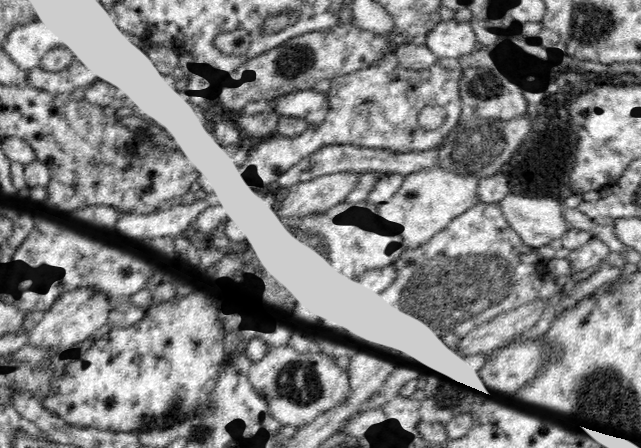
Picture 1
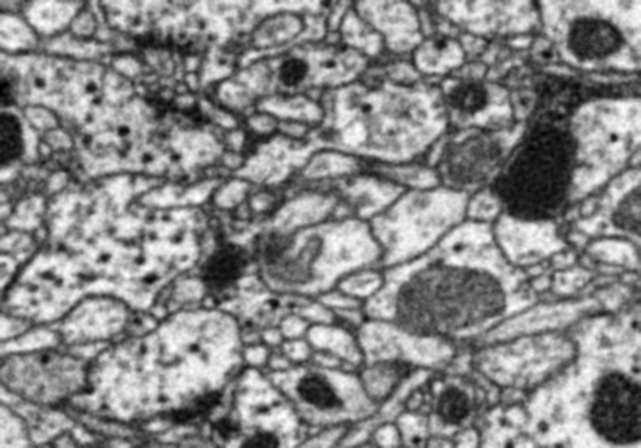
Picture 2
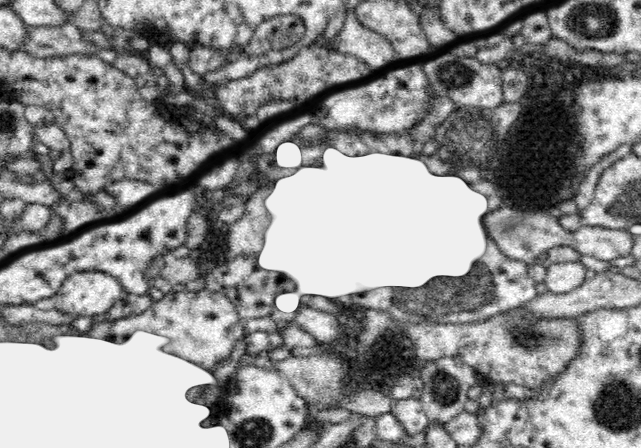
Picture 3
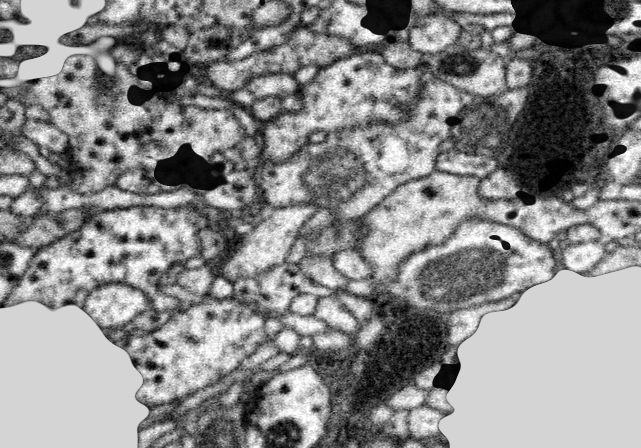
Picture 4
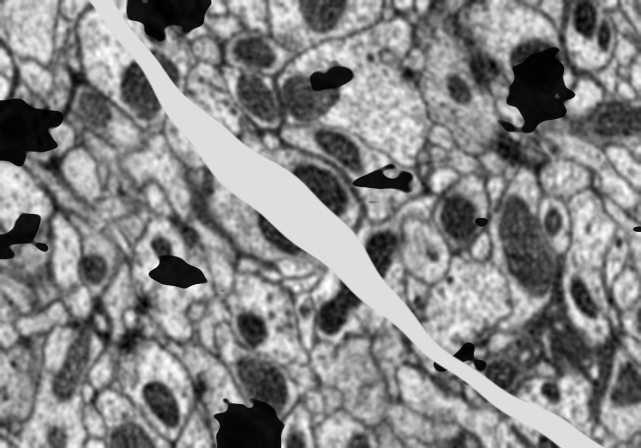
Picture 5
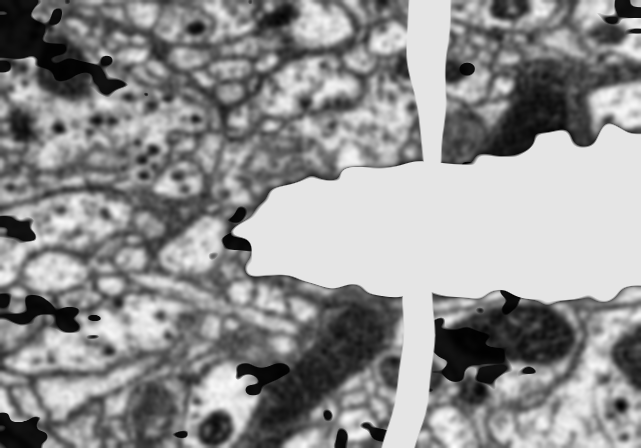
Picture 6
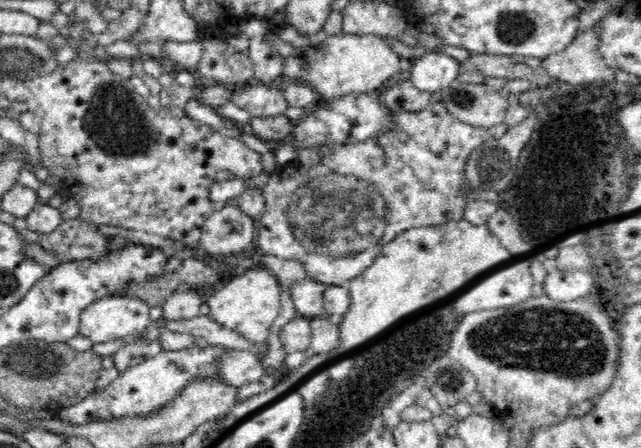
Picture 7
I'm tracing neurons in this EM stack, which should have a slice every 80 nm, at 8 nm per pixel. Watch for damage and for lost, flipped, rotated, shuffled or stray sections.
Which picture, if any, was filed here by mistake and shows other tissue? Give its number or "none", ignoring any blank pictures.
5

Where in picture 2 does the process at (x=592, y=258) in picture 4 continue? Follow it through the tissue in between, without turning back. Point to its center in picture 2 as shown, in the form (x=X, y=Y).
(x=566, y=283)

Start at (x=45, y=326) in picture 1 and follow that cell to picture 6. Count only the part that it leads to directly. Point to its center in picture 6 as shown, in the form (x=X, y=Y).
(x=51, y=271)

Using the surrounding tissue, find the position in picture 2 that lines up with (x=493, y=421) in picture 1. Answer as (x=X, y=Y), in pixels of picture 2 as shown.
(x=494, y=441)

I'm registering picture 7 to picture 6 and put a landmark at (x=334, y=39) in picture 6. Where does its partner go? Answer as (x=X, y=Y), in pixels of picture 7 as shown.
(x=377, y=74)

